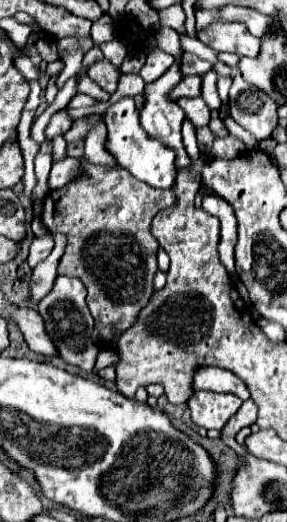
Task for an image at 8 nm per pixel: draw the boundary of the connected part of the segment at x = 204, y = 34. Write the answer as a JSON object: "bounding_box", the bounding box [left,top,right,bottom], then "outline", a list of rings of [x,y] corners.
{"bounding_box":[196,23,260,57],"outline":[[[216,23],[204,31],[198,31],[196,37],[214,51],[228,51],[244,57],[256,57],[260,49],[260,39],[254,37],[242,23]]]}

